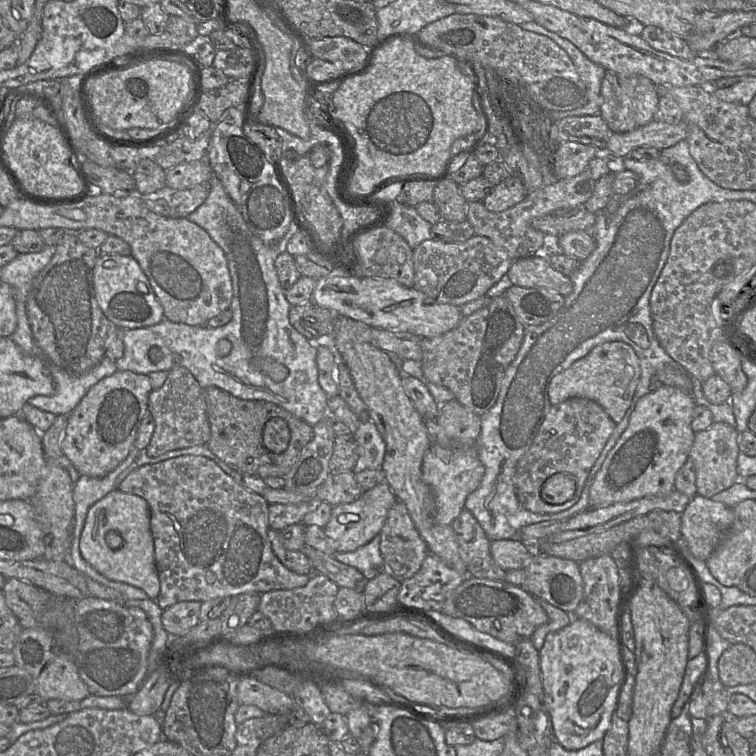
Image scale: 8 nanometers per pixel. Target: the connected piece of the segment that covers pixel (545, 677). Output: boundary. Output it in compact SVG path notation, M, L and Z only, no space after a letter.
M572 616L570 624L546 635L539 665L544 702L556 740L567 750L579 750L603 740L625 682L615 638Z

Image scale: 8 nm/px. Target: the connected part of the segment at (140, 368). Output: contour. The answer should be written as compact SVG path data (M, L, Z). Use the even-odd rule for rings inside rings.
M215 176L210 180L208 197L187 219L203 228L225 254L233 289L230 306L232 318L227 324L215 328L163 319L153 326L122 330L124 354L115 362L117 370L149 375L152 372L168 372L176 366L182 366L190 371L203 389L215 386L239 399L272 402L314 427L329 416L329 397L318 382L317 345L300 334L290 323L289 311L292 306L286 299L275 268L275 260L286 252L286 245L292 233L287 233L276 244L263 242L248 228L239 209ZM153 347L158 347L162 352L162 358L157 362L149 358L149 351Z

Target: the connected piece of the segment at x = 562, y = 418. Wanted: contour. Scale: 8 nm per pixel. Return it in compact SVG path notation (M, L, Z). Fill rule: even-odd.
M572 397L552 405L530 448L518 461L515 473L516 495L520 504L533 513L552 514L575 505L582 493L590 470L600 456L616 423L597 402ZM556 473L569 473L576 482L573 497L562 504L548 504L540 495L543 483Z

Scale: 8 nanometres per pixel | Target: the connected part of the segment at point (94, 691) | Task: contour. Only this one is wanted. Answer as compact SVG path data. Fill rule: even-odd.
M8 578L2 591L5 596L6 603L8 607L13 611L16 615L20 625L22 628L31 628L35 626L42 626L45 629L49 630L54 639L55 646L64 652L69 658L75 663L78 673L86 684L90 695L97 695L97 696L120 696L120 697L128 697L133 696L140 686L143 684L145 679L148 676L148 654L150 650L150 646L152 643L154 631L151 622L149 621L146 613L138 608L138 607L131 607L124 605L123 602L114 602L109 601L101 598L97 598L94 596L88 596L81 599L73 599L73 600L66 600L62 601L62 599L71 599L71 598L57 598L57 595L53 595L52 593L35 586L31 583L26 581L17 579L17 578Z

